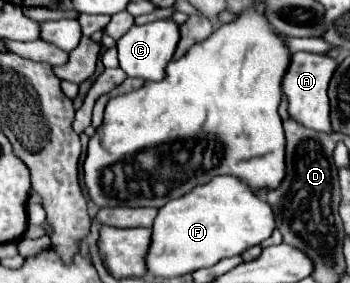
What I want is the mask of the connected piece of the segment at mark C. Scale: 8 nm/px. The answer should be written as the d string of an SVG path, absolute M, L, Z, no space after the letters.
M158 20L144 26L132 26L120 40L118 40L118 60L120 68L130 78L142 78L144 82L156 82L164 78L164 68L172 60L172 54L176 50L180 32L178 26L172 20Z

